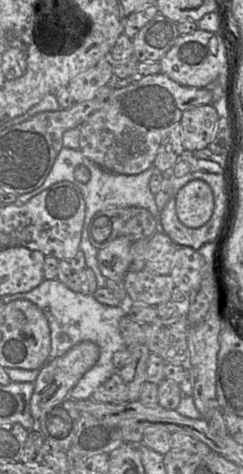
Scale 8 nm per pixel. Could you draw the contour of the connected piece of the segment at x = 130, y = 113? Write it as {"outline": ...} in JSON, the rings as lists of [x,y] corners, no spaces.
{"outline":[[[160,72],[158,74],[153,74],[149,76],[145,76],[141,80],[129,84],[126,87],[122,87],[120,89],[113,89],[105,103],[95,112],[87,117],[87,119],[79,126],[80,130],[80,146],[79,150],[81,153],[89,159],[94,164],[101,167],[103,170],[108,171],[114,174],[120,175],[137,175],[151,166],[153,166],[153,162],[155,160],[158,148],[163,140],[163,138],[174,128],[176,124],[180,124],[181,127],[181,135],[182,135],[182,144],[186,151],[196,151],[203,148],[206,148],[210,142],[214,139],[214,134],[217,126],[217,122],[219,120],[219,113],[214,105],[207,105],[212,104],[212,92],[206,88],[196,88],[196,87],[189,87],[183,86],[179,83],[170,79],[167,75]]]}

